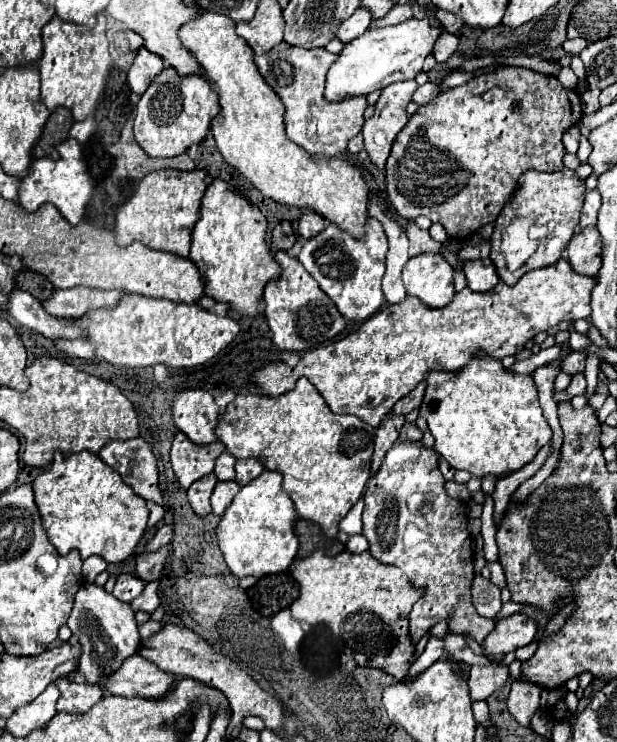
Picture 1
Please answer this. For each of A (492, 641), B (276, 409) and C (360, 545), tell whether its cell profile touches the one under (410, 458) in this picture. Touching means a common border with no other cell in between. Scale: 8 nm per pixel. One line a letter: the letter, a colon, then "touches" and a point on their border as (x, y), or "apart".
A: touches (489, 633)
B: touches (365, 485)
C: touches (366, 539)

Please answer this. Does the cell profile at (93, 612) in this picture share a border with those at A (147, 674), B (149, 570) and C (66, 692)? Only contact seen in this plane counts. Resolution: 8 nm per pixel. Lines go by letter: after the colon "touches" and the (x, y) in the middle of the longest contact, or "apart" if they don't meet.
A: touches (114, 668)
B: apart
C: touches (89, 683)

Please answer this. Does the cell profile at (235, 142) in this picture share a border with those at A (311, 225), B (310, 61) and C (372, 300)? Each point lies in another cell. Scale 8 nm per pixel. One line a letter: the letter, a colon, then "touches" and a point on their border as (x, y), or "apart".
A: touches (318, 212)
B: touches (283, 113)
C: touches (349, 233)

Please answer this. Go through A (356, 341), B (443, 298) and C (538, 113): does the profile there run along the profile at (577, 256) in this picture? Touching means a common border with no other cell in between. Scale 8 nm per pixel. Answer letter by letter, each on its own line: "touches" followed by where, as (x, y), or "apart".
A: touches (574, 270)
B: apart
C: apart

